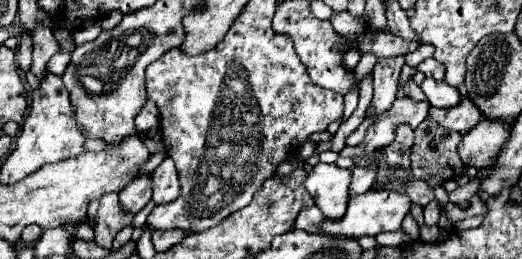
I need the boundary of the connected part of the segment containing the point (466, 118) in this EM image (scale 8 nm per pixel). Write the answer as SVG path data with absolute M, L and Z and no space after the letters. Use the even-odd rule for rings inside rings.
M463 98L461 104L447 110L431 108L429 118L433 118L439 126L447 130L457 130L461 134L467 134L471 128L475 128L483 120L483 116L479 116L479 108L475 108L475 104L471 104L469 98Z

